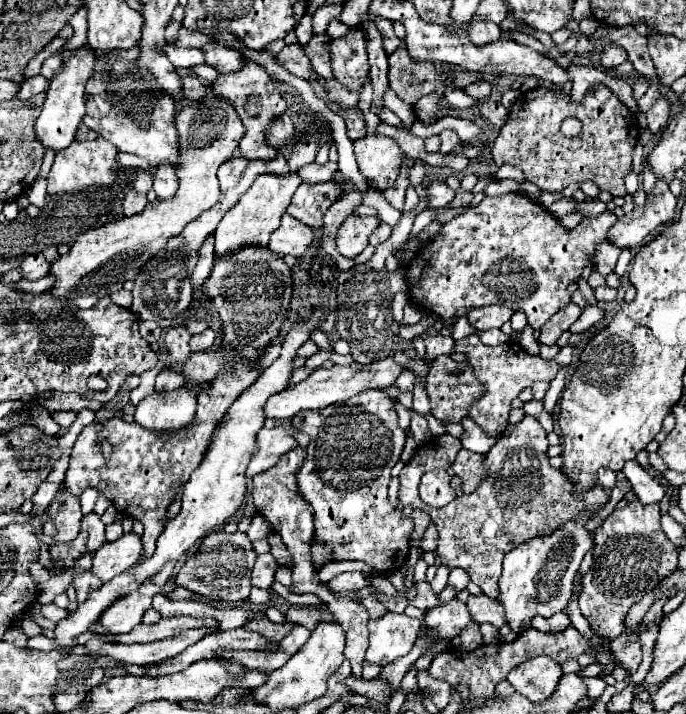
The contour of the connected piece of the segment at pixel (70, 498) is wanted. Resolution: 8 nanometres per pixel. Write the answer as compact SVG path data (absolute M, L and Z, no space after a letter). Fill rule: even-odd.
M64 483L58 487L56 497L48 507L48 517L54 519L58 529L58 535L54 537L56 543L68 543L80 533L80 499L78 495L72 495L72 491L66 491Z

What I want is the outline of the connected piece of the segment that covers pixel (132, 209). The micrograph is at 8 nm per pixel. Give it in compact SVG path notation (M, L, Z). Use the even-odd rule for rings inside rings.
M128 191L126 197L124 197L124 203L122 203L122 213L124 213L126 217L130 217L130 215L136 215L136 213L144 211L146 205L148 205L146 195L140 195L140 193L136 193L136 191Z

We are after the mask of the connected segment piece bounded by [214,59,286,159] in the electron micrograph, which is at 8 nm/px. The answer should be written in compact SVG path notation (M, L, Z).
M244 59L244 61L246 61L246 65L244 65L242 71L220 75L220 79L214 83L214 93L220 95L220 97L230 99L230 103L234 105L236 113L240 115L240 119L246 127L246 133L240 139L240 155L244 159L274 159L278 151L266 143L266 133L264 131L266 131L268 123L272 123L276 117L280 117L280 113L286 111L286 101L272 87L274 81L264 71L264 67L256 65L252 59Z

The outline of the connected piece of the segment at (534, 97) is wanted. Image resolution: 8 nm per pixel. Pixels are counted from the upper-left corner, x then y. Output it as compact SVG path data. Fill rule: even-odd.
M604 85L594 87L596 95L586 95L586 99L580 105L570 103L566 97L554 95L550 89L538 87L520 93L520 97L514 101L508 113L508 121L500 129L494 145L492 145L492 159L498 167L504 163L520 167L526 175L528 181L538 185L542 191L548 193L560 193L572 183L582 183L582 181L594 181L600 189L612 193L612 197L624 197L624 177L632 171L632 151L638 143L638 119L636 115ZM566 117L576 117L582 121L582 135L578 139L568 139L560 133L560 123Z

